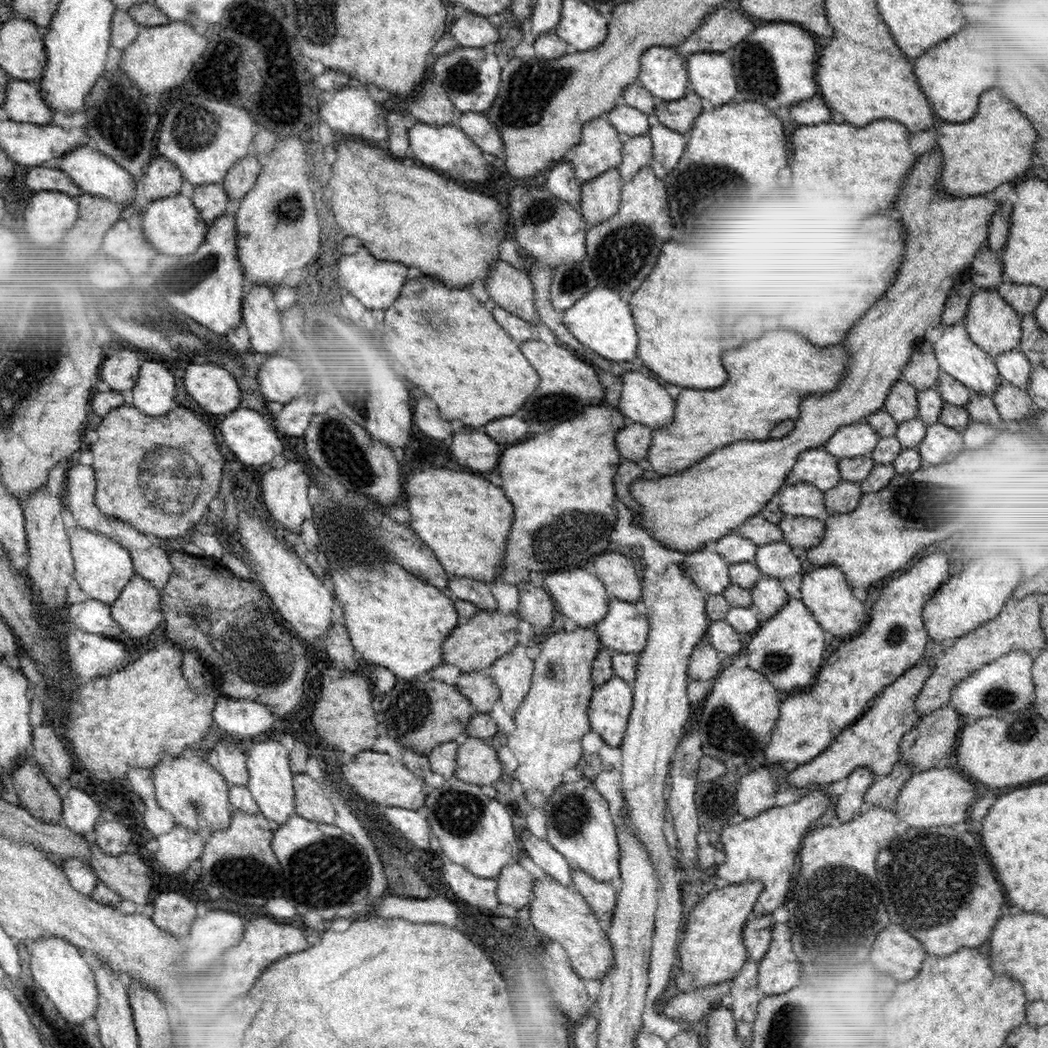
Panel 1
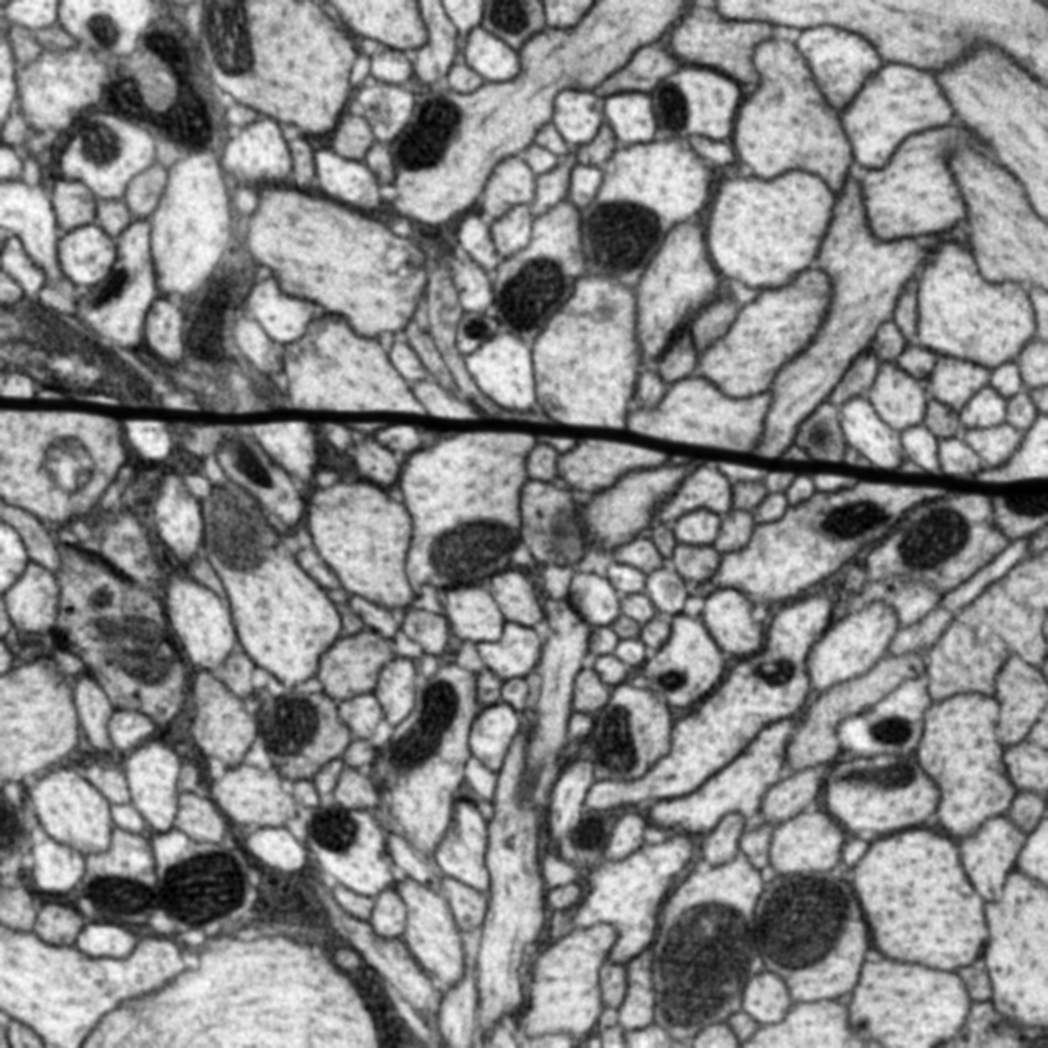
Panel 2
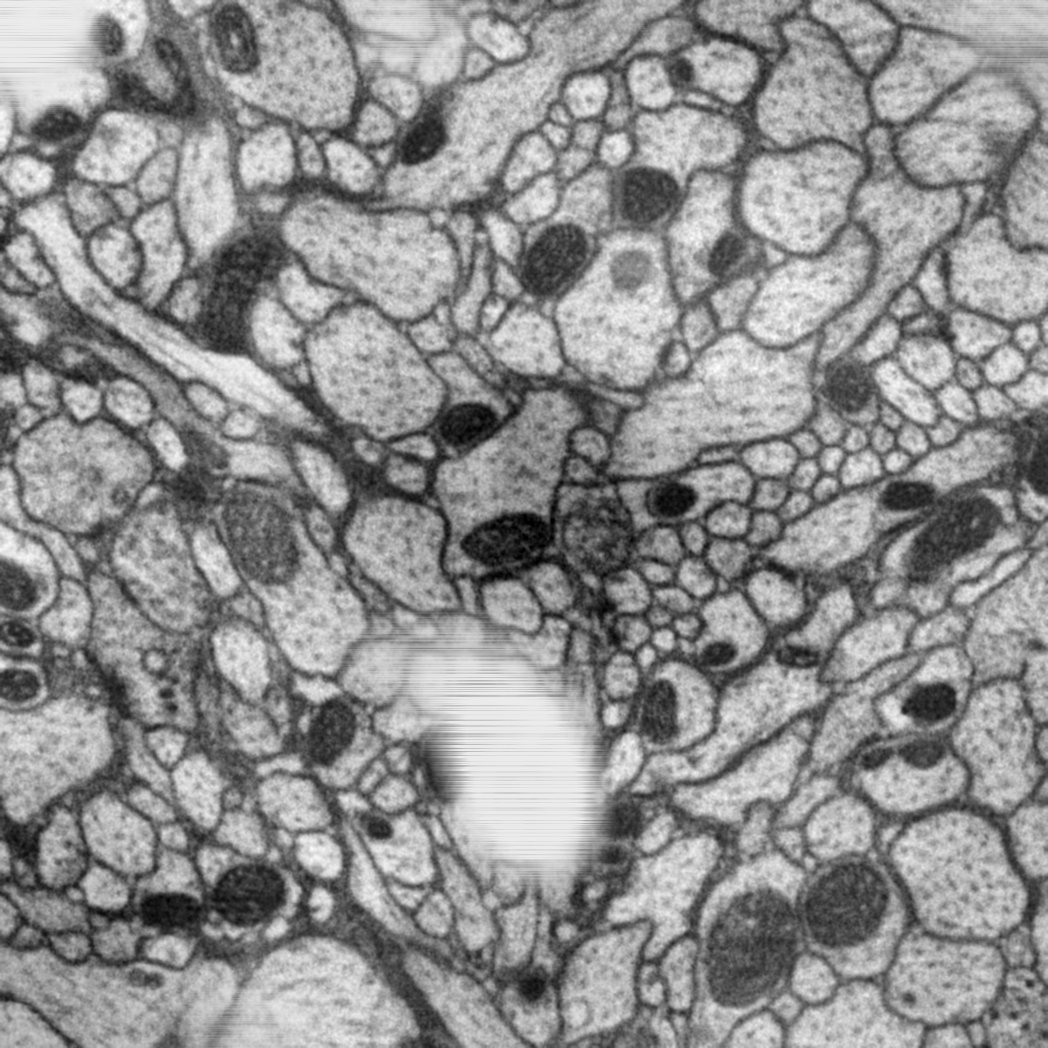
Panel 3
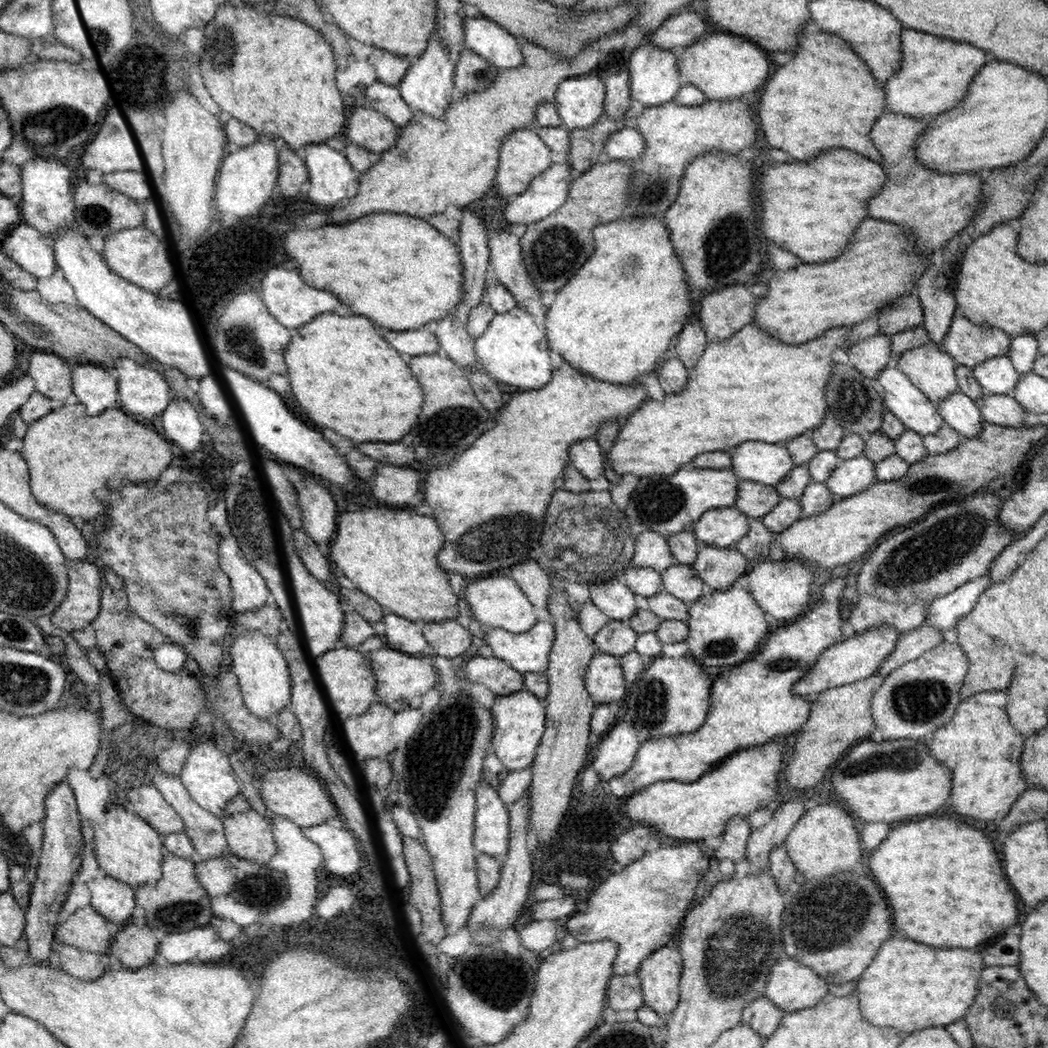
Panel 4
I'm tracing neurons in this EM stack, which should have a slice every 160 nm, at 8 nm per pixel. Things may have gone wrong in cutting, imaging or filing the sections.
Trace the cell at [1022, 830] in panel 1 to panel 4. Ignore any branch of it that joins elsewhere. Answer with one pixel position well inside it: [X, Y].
[946, 889]

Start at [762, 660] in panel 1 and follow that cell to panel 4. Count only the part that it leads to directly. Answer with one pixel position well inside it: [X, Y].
[727, 628]

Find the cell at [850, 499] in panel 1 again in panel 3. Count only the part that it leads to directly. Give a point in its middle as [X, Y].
[766, 526]

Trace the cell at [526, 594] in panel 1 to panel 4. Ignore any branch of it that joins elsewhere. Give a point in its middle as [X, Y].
[448, 638]

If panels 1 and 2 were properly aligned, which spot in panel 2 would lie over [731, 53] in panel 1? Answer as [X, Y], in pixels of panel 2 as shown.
[644, 95]

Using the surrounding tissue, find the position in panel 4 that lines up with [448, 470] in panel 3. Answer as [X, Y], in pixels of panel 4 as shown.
[435, 474]

